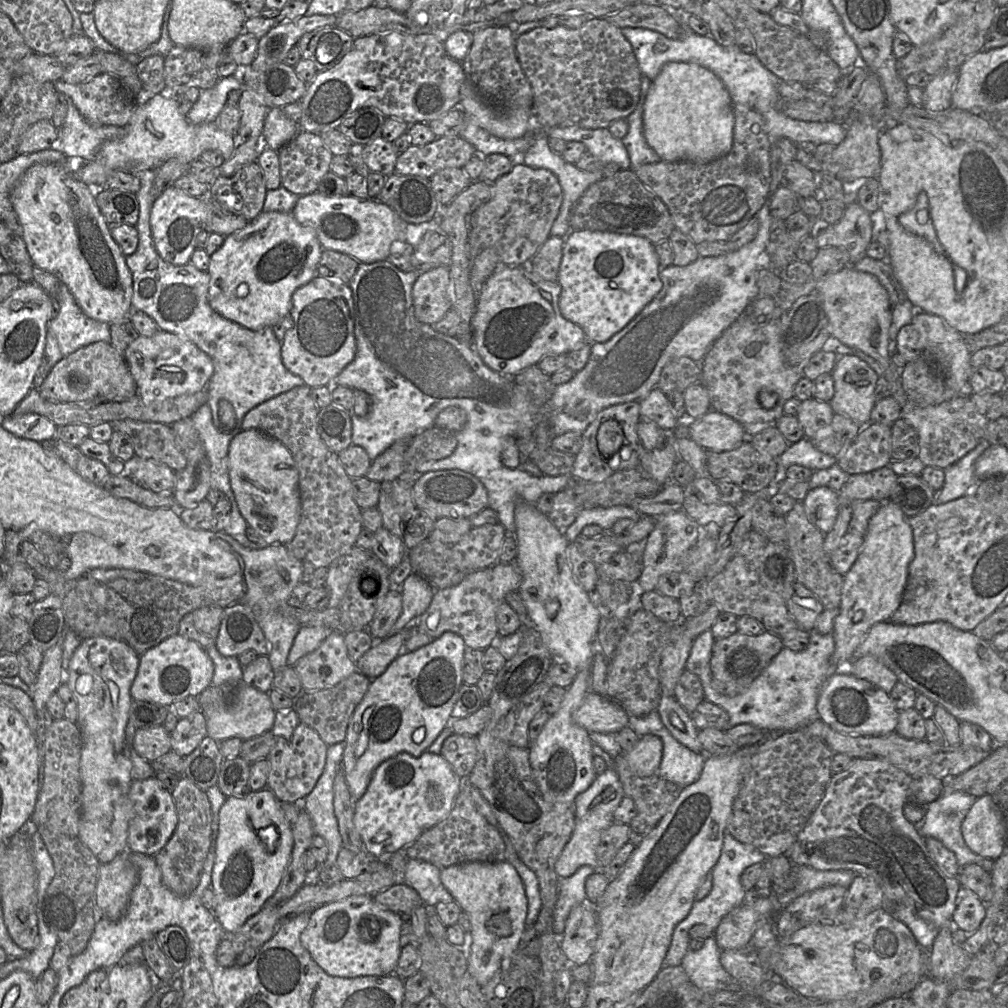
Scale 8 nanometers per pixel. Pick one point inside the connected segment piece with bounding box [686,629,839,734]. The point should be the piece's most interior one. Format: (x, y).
(784, 697)

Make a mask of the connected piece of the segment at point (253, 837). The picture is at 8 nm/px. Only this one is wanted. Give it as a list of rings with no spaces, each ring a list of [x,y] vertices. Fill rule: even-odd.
[[[267,787],[228,796],[219,810],[216,856],[211,874],[211,888],[216,897],[214,915],[227,935],[236,932],[248,918],[267,903],[278,888],[293,848],[293,833],[281,802]],[[274,826],[278,840],[269,850],[258,831]]]

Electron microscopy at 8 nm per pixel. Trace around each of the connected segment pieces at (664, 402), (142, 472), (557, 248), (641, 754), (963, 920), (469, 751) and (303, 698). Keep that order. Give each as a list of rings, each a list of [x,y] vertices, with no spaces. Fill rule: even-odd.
[[[658,387],[653,388],[646,397],[640,401],[640,415],[641,419],[649,420],[659,427],[664,429],[675,430],[680,422],[685,422],[686,420],[680,421],[673,413],[669,400],[666,398],[666,394],[660,390]]]
[[[135,456],[127,464],[128,475],[141,486],[153,492],[173,492],[175,472],[164,463]]]
[[[550,234],[532,258],[533,272],[546,281],[557,281],[563,256],[563,244],[562,237]]]
[[[645,734],[632,750],[620,754],[633,772],[639,776],[651,776],[659,773],[663,743],[656,735]]]
[[[960,888],[952,924],[966,932],[966,938],[978,930],[986,915],[985,903],[972,891]]]
[[[453,733],[444,741],[440,755],[447,760],[457,776],[459,776],[462,780],[467,779],[478,758],[476,737]]]
[[[359,671],[354,672],[340,683],[322,690],[302,691],[293,698],[293,709],[300,722],[314,729],[327,745],[343,742],[346,738],[350,719],[364,698],[371,679]]]

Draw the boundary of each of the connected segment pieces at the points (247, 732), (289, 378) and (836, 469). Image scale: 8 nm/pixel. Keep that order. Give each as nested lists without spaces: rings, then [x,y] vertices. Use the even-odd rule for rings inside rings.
[[[242,681],[236,685],[231,697],[227,696],[229,689],[230,686],[210,684],[198,695],[199,709],[206,720],[207,735],[216,741],[231,737],[243,741],[270,731],[276,710],[271,704],[268,693]]]
[[[156,168],[130,171],[140,181],[140,188],[136,192],[139,204],[138,220],[135,225],[138,231],[138,245],[134,253],[125,256],[133,279],[132,309],[144,311],[155,320],[160,330],[191,341],[212,359],[214,371],[206,385],[207,403],[200,406],[190,418],[210,464],[210,487],[221,491],[231,503],[230,521],[223,531],[244,547],[264,548],[268,545],[265,541],[254,543],[245,534],[248,523],[239,511],[230,486],[228,448],[232,438],[241,431],[242,420],[249,410],[294,387],[302,386],[305,382],[283,365],[281,341],[276,338],[271,327],[250,330],[224,318],[211,308],[207,298],[210,280],[207,271],[197,269],[190,262],[173,265],[159,256],[150,227],[150,212],[155,200],[153,184]],[[221,399],[229,401],[235,410],[236,426],[231,432],[221,430],[218,417],[218,402]]]
[[[803,437],[789,444],[786,451],[777,459],[781,472],[791,465],[799,465],[813,470],[808,481],[810,489],[828,487],[840,492],[849,477],[838,465],[837,458],[816,449],[811,440]]]

